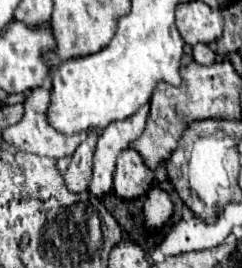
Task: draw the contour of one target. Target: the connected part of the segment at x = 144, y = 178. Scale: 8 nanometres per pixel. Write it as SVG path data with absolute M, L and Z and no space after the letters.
M132 148L122 150L118 156L116 172L114 172L116 196L126 198L126 200L140 198L140 196L148 194L148 190L154 184L156 184L154 172L144 164L142 156Z

